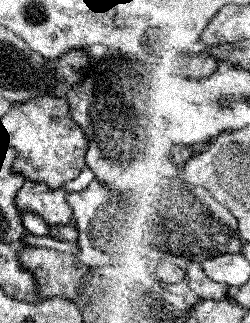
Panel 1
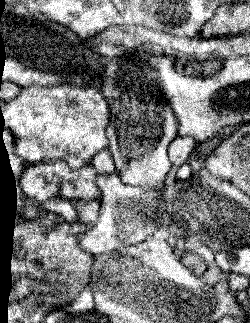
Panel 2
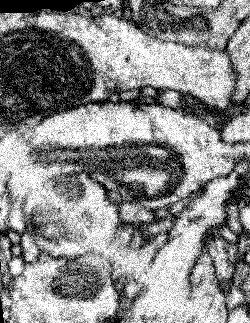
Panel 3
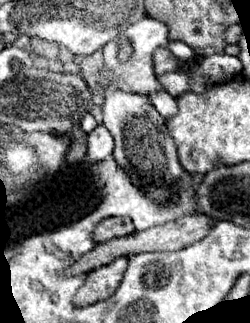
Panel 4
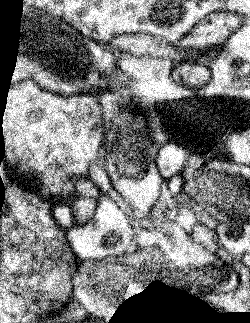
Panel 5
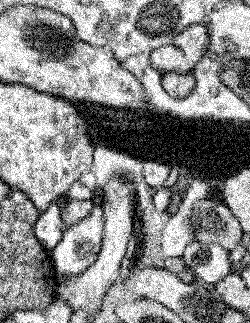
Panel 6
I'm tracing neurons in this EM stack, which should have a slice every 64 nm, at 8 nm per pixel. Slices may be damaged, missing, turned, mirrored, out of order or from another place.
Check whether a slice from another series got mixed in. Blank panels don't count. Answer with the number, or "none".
3

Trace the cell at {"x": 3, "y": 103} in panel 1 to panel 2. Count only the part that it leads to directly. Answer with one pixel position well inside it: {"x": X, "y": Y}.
{"x": 6, "y": 91}

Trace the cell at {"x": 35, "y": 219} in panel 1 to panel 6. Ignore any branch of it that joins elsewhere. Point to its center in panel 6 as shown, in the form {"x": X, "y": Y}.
{"x": 49, "y": 228}

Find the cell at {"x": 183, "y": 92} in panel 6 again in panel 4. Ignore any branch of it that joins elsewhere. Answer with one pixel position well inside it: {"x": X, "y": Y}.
{"x": 116, "y": 226}

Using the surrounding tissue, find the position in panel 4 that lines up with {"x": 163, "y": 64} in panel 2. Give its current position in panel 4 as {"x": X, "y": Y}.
{"x": 146, "y": 223}

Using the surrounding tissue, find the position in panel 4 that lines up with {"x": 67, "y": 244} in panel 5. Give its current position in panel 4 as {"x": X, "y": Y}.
{"x": 164, "y": 22}

